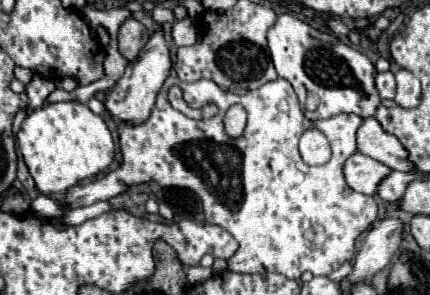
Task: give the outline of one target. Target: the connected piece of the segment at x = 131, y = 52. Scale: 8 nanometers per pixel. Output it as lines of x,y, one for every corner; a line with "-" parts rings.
128,17
122,23
120,33
118,33
118,49
128,61
134,61
134,57
138,55
138,51
146,43
146,39
148,39
146,27
140,21
136,21
134,17

